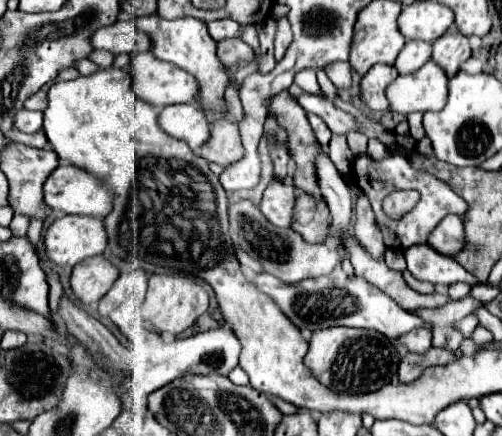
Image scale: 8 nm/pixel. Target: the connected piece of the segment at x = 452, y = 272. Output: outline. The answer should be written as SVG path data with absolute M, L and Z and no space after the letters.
M421 243L405 251L407 269L419 281L429 281L435 285L451 285L457 281L475 285L475 277L465 271L453 257L437 253L431 245Z

